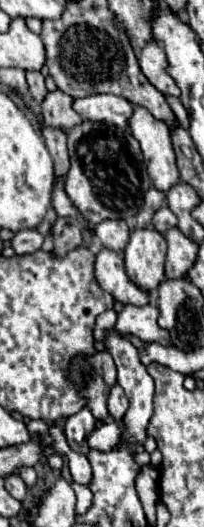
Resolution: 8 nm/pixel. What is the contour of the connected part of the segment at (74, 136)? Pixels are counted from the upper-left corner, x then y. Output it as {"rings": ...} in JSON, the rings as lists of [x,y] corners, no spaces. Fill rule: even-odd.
{"rings":[[[82,121],[74,129],[68,129],[68,153],[70,153],[70,171],[66,173],[66,193],[80,213],[90,223],[100,223],[104,219],[124,219],[132,221],[142,207],[142,197],[150,189],[150,177],[146,173],[146,163],[140,151],[138,141],[128,129],[118,129],[110,123]]]}

